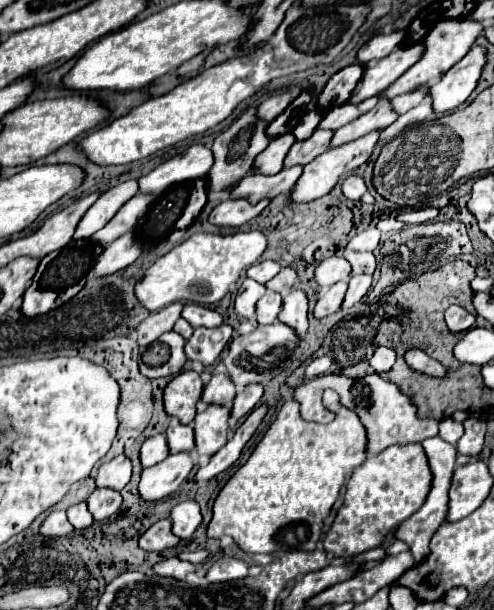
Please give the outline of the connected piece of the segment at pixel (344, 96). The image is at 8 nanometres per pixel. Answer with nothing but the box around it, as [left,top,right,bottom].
[319,63,365,109]

